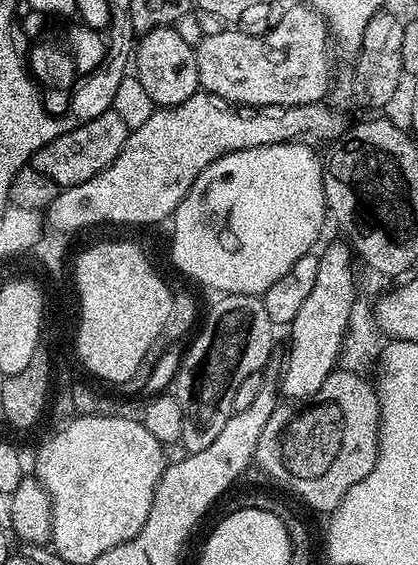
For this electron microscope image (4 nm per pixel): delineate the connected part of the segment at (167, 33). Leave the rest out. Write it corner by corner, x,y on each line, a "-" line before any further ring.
159,26
148,31
139,39
134,50
134,75
142,82
142,87
146,88
146,93
149,94
150,100
153,101
156,108
182,104
186,100
190,100
190,96
194,96
200,90
196,51
194,47
182,40
182,37
172,26

